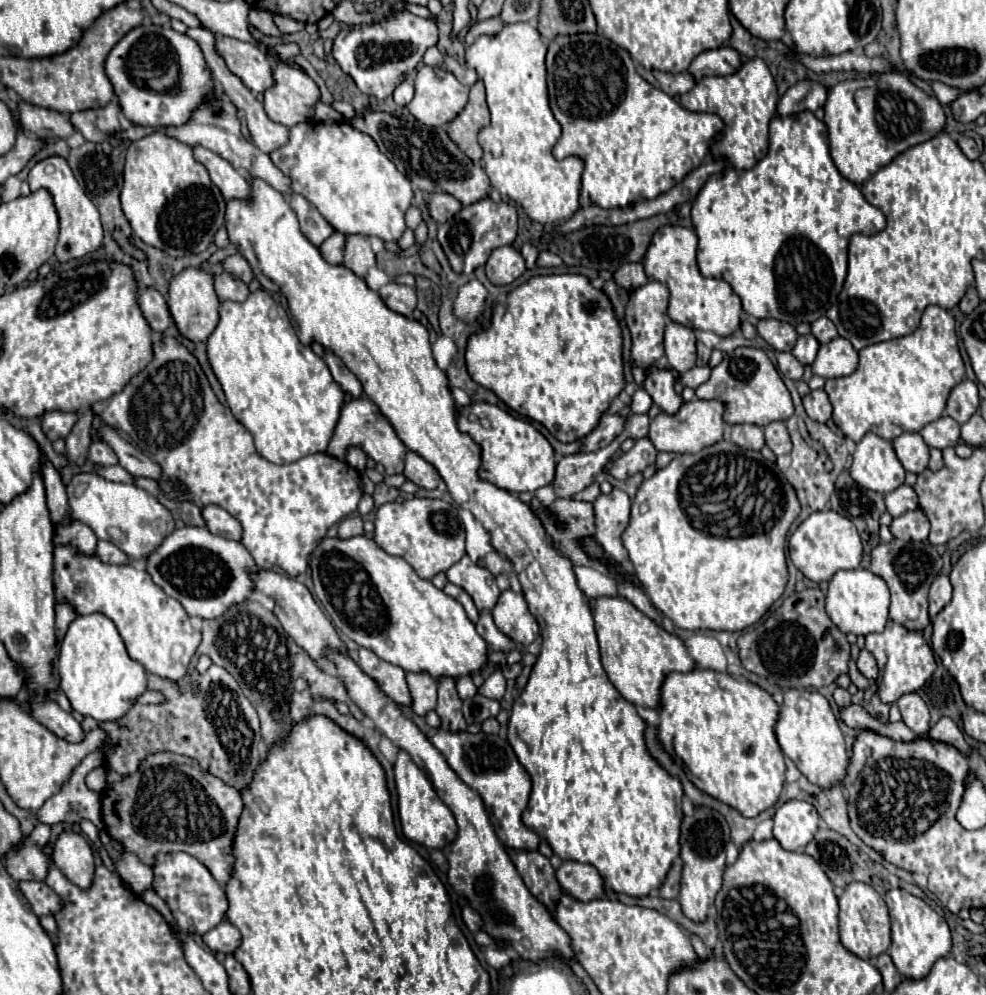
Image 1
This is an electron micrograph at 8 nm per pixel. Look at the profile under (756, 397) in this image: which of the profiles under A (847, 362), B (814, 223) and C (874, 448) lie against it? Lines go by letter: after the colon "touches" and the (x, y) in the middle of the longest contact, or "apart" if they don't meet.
A: apart
B: apart
C: apart

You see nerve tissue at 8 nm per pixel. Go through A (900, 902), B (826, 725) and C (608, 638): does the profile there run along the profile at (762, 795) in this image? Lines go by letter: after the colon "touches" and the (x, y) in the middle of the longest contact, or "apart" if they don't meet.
A: apart
B: touches (775, 732)
C: touches (665, 678)

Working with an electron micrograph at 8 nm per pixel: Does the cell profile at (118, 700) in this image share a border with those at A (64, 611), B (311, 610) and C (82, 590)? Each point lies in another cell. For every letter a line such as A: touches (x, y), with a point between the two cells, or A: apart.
A: touches (67, 627)
B: apart
C: touches (119, 635)

